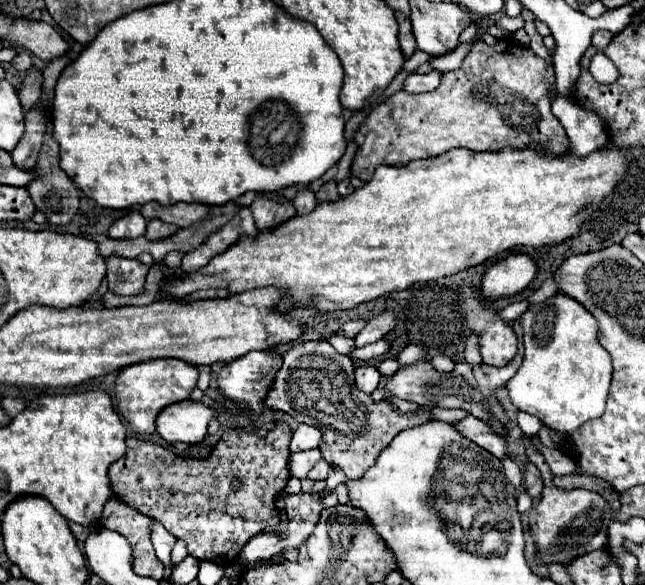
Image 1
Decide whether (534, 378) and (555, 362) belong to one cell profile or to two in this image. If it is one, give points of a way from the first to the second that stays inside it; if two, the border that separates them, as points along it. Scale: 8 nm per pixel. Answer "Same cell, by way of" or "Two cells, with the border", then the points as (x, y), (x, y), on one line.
Same cell, by way of (537, 375)

